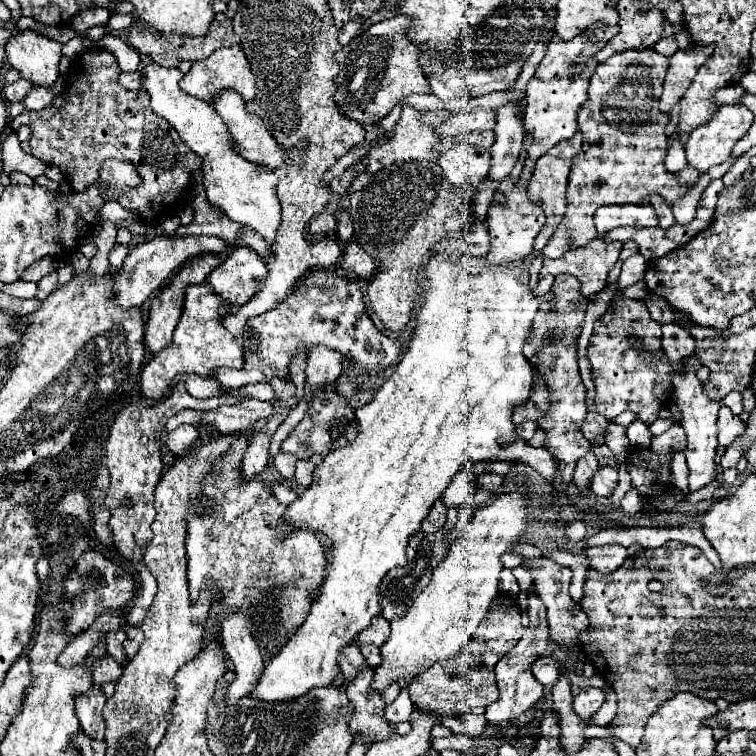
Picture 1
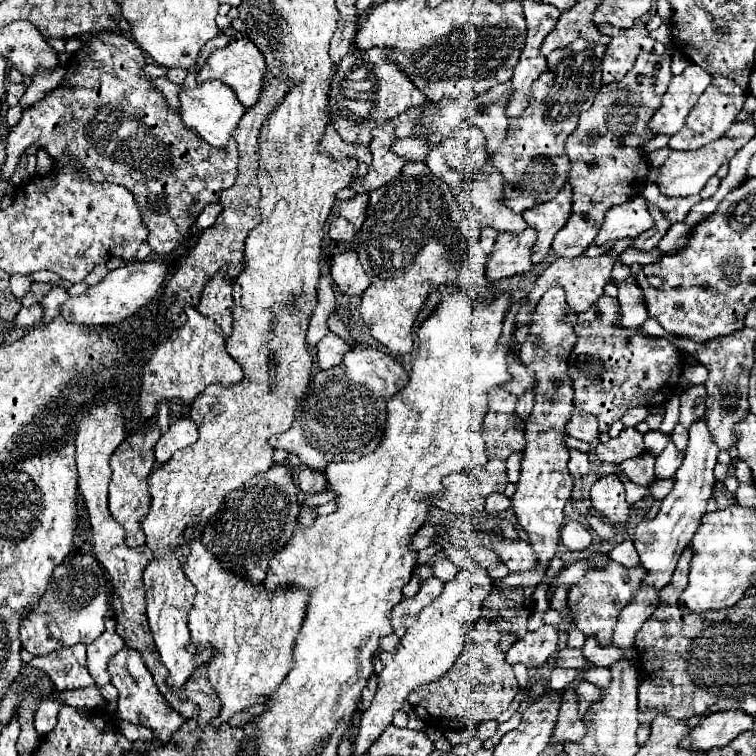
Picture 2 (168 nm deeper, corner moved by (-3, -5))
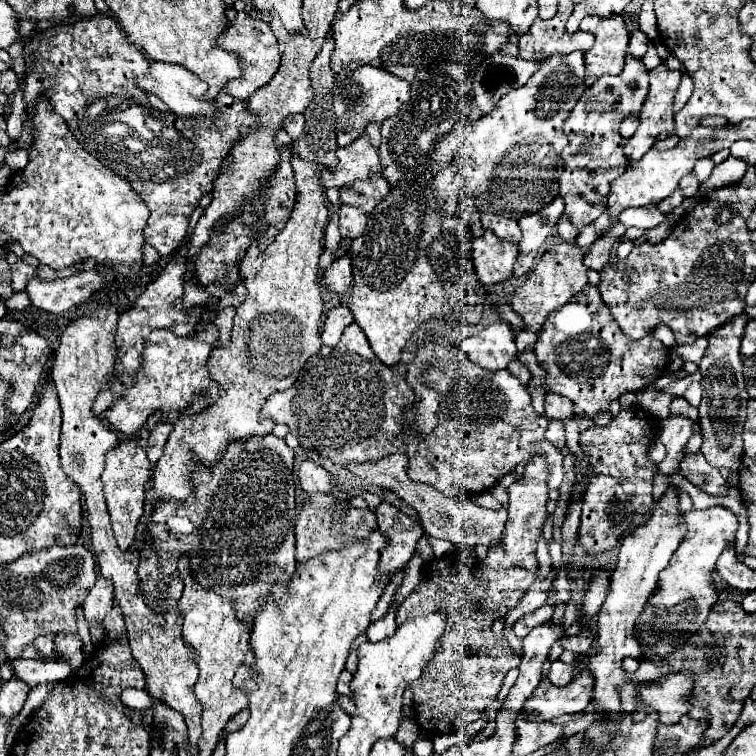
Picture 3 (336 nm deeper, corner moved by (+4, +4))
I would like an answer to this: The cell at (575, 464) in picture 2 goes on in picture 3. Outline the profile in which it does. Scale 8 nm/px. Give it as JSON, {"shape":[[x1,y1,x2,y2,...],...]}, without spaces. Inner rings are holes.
{"shape":[[550,420,548,422,548,430,546,430,546,440,550,440,558,450,562,450,566,446,566,440,564,440,564,424,562,422,554,422]]}

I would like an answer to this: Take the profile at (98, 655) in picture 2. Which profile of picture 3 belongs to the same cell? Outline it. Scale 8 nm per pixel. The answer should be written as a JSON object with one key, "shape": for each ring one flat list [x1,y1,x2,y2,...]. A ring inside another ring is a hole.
{"shape":[[108,578,96,580,96,584,90,588,86,600,84,600,84,614,88,622,102,622,104,616,112,610,114,606,114,590]]}

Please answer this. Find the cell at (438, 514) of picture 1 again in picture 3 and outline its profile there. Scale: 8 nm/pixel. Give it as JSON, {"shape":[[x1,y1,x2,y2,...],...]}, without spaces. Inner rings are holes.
{"shape":[[382,502,376,508,376,518,382,534,386,534,386,546,382,548,378,568,382,570,382,574,394,576,396,572,404,570,414,556,424,530,420,522,406,516,404,512,400,512,400,508,388,502]]}

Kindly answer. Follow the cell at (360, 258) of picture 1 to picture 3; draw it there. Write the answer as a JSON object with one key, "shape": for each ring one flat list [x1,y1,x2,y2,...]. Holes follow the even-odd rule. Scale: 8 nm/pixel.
{"shape":[[336,258,326,270,324,276,320,280,320,284,332,292,332,294,344,294,350,288,352,282,352,266,350,266,350,258]]}

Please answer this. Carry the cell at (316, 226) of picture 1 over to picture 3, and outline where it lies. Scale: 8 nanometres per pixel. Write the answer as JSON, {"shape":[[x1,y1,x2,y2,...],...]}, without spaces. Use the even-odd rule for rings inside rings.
{"shape":[[340,206,340,234,342,238,358,238,364,234,368,224,368,214,354,206]]}

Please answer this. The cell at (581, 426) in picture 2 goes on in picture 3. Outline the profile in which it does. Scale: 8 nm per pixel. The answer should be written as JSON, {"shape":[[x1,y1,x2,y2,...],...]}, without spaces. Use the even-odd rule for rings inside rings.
{"shape":[[546,394,544,398,544,414,546,418,554,418,554,420,566,420,566,418,572,418,574,412,572,412,572,402,568,398,562,398,560,394]]}

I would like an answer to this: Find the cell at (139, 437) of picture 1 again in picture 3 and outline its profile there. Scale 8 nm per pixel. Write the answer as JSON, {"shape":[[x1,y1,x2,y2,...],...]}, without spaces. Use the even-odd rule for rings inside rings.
{"shape":[[148,428,138,430,136,436,124,438,116,448,106,454,106,470,102,474,103,492,111,519,112,530,121,550,128,550,136,539,137,525,144,512,150,460,146,456],[128,498,128,502,126,502]]}

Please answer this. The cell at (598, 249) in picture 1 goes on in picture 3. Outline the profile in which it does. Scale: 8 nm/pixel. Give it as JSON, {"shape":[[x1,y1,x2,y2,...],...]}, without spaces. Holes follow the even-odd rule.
{"shape":[[554,244,550,252,546,252,536,270,530,272,528,280,516,290,516,294,512,296,512,310,518,312,526,324,526,330,538,330,542,328,542,324,546,322,548,314,552,310,556,310,558,306,564,306,574,294,578,294,578,290,582,290,582,286,588,284,588,268,582,264,584,258,584,250,576,244]]}

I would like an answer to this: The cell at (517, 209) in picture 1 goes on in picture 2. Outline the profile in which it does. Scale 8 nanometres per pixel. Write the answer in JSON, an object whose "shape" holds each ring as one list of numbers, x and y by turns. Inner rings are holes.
{"shape":[[527,227,521,235,509,235,509,231,501,231,487,259,487,279,499,281,517,273,531,271,531,247,535,239,537,231,531,227]]}

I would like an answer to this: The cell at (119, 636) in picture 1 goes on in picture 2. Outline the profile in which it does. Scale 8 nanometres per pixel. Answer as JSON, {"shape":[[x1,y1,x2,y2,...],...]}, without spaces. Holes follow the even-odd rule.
{"shape":[[123,647,115,655,115,659,109,661,109,675,111,675,111,683,119,691,119,699,117,699,119,717,125,721,131,721,131,723,137,723,137,725,143,725,143,727,157,731,159,737,167,743,173,737,173,733,183,725,185,719,179,713,175,713,171,709,171,705,163,699,163,695,159,693,159,689,153,681,153,675,149,673,149,669,143,663,143,657,137,651]]}

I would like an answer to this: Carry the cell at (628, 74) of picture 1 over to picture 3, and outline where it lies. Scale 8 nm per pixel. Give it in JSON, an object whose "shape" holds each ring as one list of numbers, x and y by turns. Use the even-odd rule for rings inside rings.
{"shape":[[626,58,624,70,618,76,602,76,592,88,588,88,570,118,564,122,564,134,568,136,568,150,562,152,564,170,560,176,560,196,566,204,566,214,576,228,584,228,594,222,602,210,606,210,606,196,610,182,626,172,628,158,624,156,620,124,622,120,642,108,642,102,648,94,648,70,642,60]]}

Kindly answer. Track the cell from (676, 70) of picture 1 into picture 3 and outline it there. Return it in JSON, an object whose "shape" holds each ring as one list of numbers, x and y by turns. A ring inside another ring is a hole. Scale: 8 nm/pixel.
{"shape":[[660,64,656,66,654,70,650,70,650,88,648,88,648,96,646,96,646,102,642,104,642,110,640,110,640,126,634,134,634,138,630,138,624,146,624,154,628,160,638,160,642,158,656,142,660,136,674,136,674,118,672,118,672,100,674,100,674,94,678,90,678,84,680,84,680,78,682,74,676,72,676,70,670,70,666,64]]}

